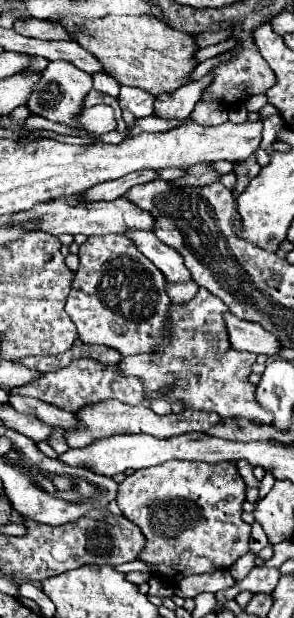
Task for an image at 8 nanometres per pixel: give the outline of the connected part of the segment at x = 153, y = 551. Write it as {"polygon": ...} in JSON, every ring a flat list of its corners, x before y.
{"polygon":[[169,460,159,466,141,468,131,472,121,484,117,504,125,518,129,518,143,532,147,544,137,556,145,564,153,564,153,574,165,584,177,586,177,582,191,574,211,574,215,570,227,570,231,564,249,552,251,526,241,520,245,502,245,482,237,474,235,464,205,464,205,462,181,462]]}

